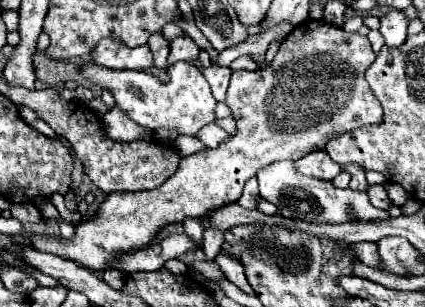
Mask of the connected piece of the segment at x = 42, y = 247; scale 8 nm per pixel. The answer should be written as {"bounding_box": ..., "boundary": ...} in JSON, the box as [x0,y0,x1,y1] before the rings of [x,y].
{"bounding_box":[30,21,382,269],"boundary":[[[324,21],[300,23],[292,33],[280,43],[280,51],[274,61],[258,71],[234,71],[230,79],[230,87],[226,93],[226,105],[236,121],[238,131],[228,137],[226,143],[220,143],[216,149],[204,149],[194,155],[182,157],[178,171],[166,179],[164,185],[148,191],[134,193],[110,193],[96,215],[88,221],[82,221],[74,227],[72,239],[56,239],[50,235],[32,235],[30,247],[36,251],[60,255],[62,259],[82,263],[86,269],[108,269],[110,261],[116,261],[124,249],[142,249],[152,243],[154,237],[170,223],[182,223],[186,217],[204,217],[208,211],[218,209],[226,203],[238,201],[242,195],[246,179],[254,177],[258,169],[274,163],[274,161],[296,161],[312,151],[324,149],[332,137],[358,129],[362,125],[376,125],[382,121],[380,101],[374,97],[372,89],[364,79],[364,71],[374,61],[374,51],[370,47],[368,37],[358,33],[346,33],[340,27],[328,25]]]}

